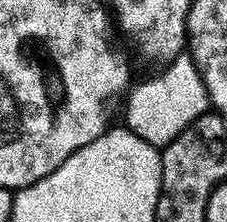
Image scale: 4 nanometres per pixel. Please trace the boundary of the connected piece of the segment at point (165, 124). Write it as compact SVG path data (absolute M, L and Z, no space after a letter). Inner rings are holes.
M187 55L176 57L166 66L165 73L139 84L127 101L126 128L157 148L165 148L210 106L209 95L200 69Z

